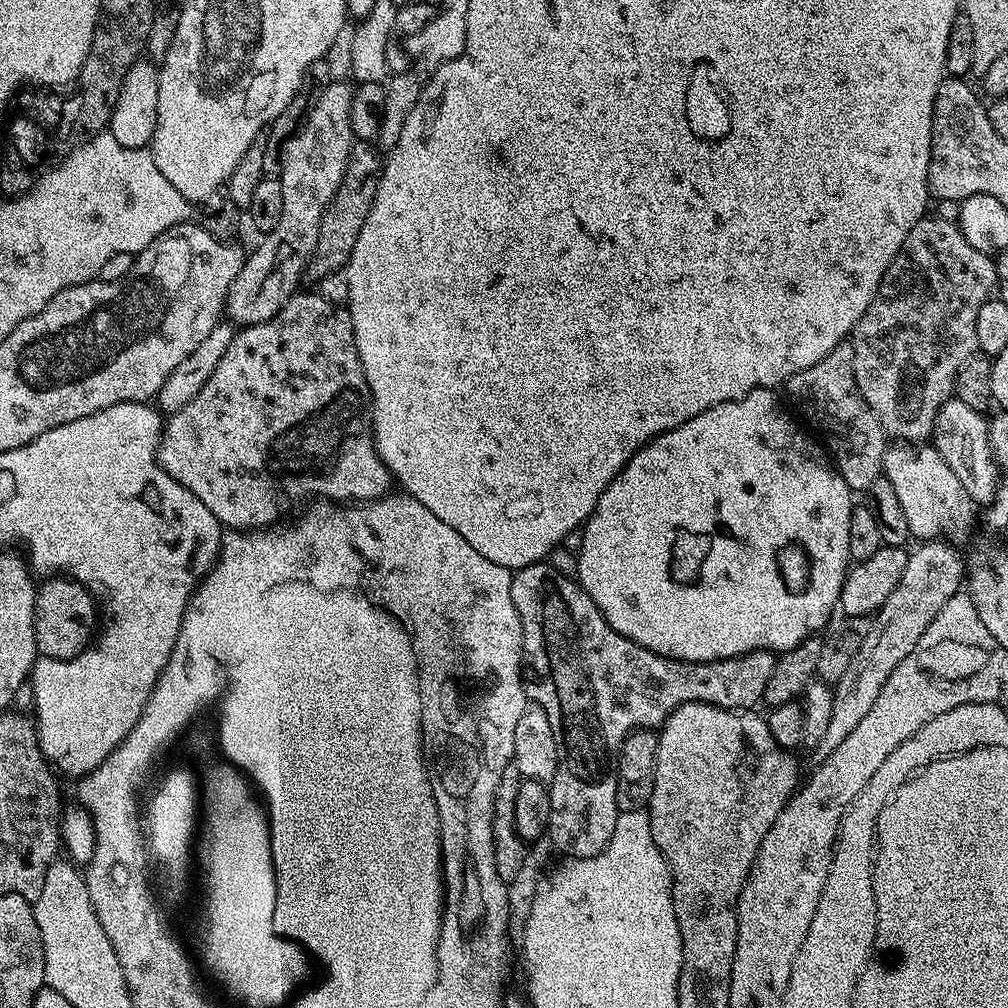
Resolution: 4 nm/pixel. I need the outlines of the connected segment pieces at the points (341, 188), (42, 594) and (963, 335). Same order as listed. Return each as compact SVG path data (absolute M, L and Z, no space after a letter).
M366 140L353 143L350 158L346 162L346 174L322 214L322 226L318 226L318 246L314 246L314 254L308 259L306 276L309 281L312 279L312 282L319 282L330 274L347 269L348 259L350 254L354 254L354 245L366 222L366 214L370 214L370 206L380 181L382 156L379 154L375 143Z
M52 576L37 587L35 646L37 653L43 659L73 660L91 645L97 626L98 606L96 600L83 584L64 576Z
M937 214L925 215L924 219L918 221L910 230L910 234L906 234L906 242L902 242L902 246L895 254L894 262L889 264L870 306L866 306L866 314L862 314L862 318L852 329L850 343L854 350L854 378L858 382L858 390L862 394L862 398L866 398L866 402L874 410L885 437L896 442L918 444L927 441L932 436L938 410L947 400L953 399L958 370L962 370L962 366L970 357L977 355L978 330L976 323L978 322L979 308L987 300L993 299L994 293L997 291L996 262L989 253L974 250L974 246L970 246L970 242L966 242L966 238L960 233L960 229L955 223L944 221Z

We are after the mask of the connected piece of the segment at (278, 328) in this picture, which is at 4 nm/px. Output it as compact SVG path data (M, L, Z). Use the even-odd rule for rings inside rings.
M297 291L295 296L290 297L286 306L282 306L282 310L278 310L274 318L261 324L241 327L230 342L230 350L222 354L222 362L218 362L214 374L210 374L210 382L206 382L206 386L198 390L198 398L194 398L194 402L187 406L182 406L182 410L171 413L160 434L160 449L156 451L156 459L160 461L162 470L166 470L170 478L186 486L186 490L190 490L194 498L198 498L198 502L202 502L206 510L214 514L217 522L228 530L263 530L275 525L279 521L276 519L286 515L291 508L304 503L307 505L317 498L328 502L379 500L380 497L389 495L391 488L388 487L393 487L394 484L392 473L382 462L372 437L372 395L364 377L362 362L358 358L354 326L347 307L332 304L315 291L304 291Z

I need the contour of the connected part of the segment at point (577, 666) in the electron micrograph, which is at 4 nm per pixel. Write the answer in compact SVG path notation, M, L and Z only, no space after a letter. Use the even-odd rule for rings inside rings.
M541 562L538 564L531 564L530 566L526 566L525 568L518 568L512 572L512 585L510 586L510 594L514 598L514 606L518 610L518 614L520 615L520 621L522 622L522 638L524 639L524 654L522 657L522 679L524 682L524 691L526 693L527 699L534 704L540 704L542 706L542 710L546 710L546 714L550 714L550 726L554 730L554 734L556 735L556 749L558 750L558 770L554 774L554 778L550 782L550 806L552 809L550 810L550 822L548 823L548 831L546 833L547 839L550 841L552 839L551 847L555 849L557 852L565 852L566 854L575 853L577 855L586 856L588 853L596 852L598 848L607 840L608 835L612 832L613 826L613 807L616 805L616 765L620 759L620 747L624 745L624 739L630 735L631 732L637 730L656 730L664 725L666 722L666 718L669 716L671 712L674 710L678 710L678 706L682 706L683 704L713 704L714 706L718 706L719 708L730 708L733 710L752 710L757 706L756 703L761 703L764 700L764 692L766 691L766 682L770 682L770 674L774 674L774 670L776 669L776 661L778 659L777 653L774 652L747 652L746 654L742 654L741 656L731 656L730 658L726 658L725 660L693 660L691 662L687 660L669 660L667 656L659 656L658 654L654 654L650 650L646 650L642 646L638 646L638 642L634 642L630 638L626 638L622 634L618 634L615 630L613 630L610 625L606 622L606 618L602 613L598 610L598 606L593 600L588 597L586 594L586 590L579 584L571 575L563 576L562 573L559 572L556 568L551 568L548 565L548 562Z

